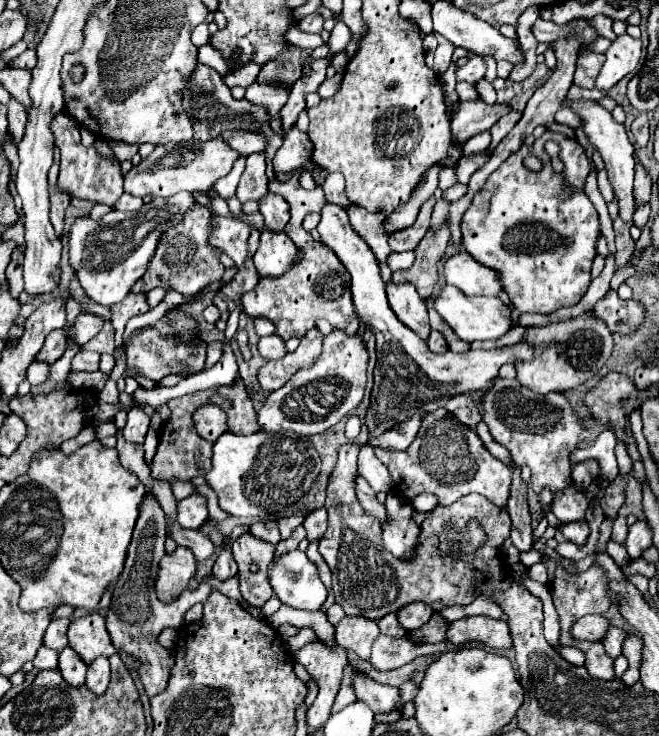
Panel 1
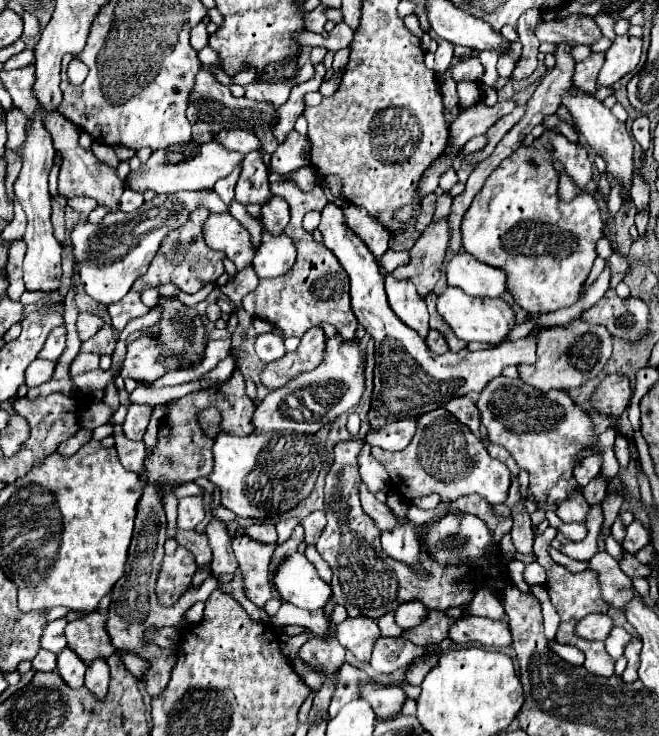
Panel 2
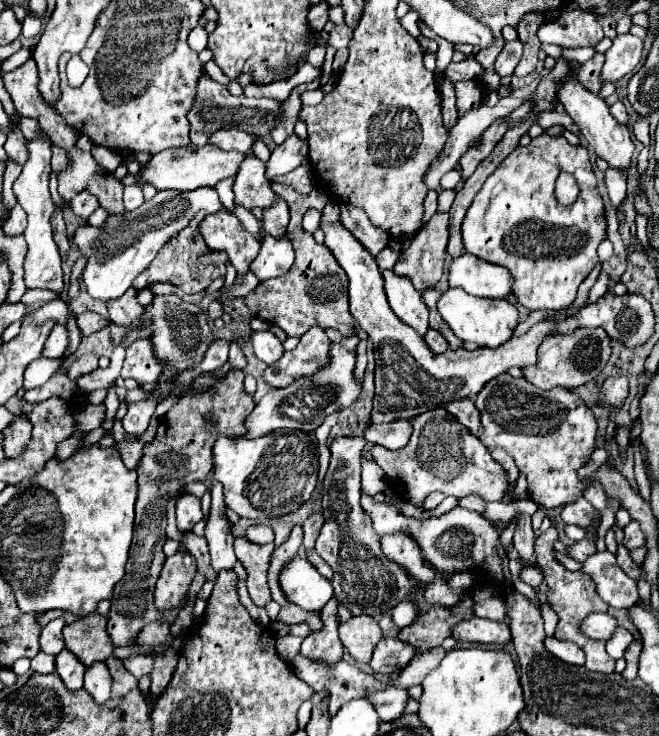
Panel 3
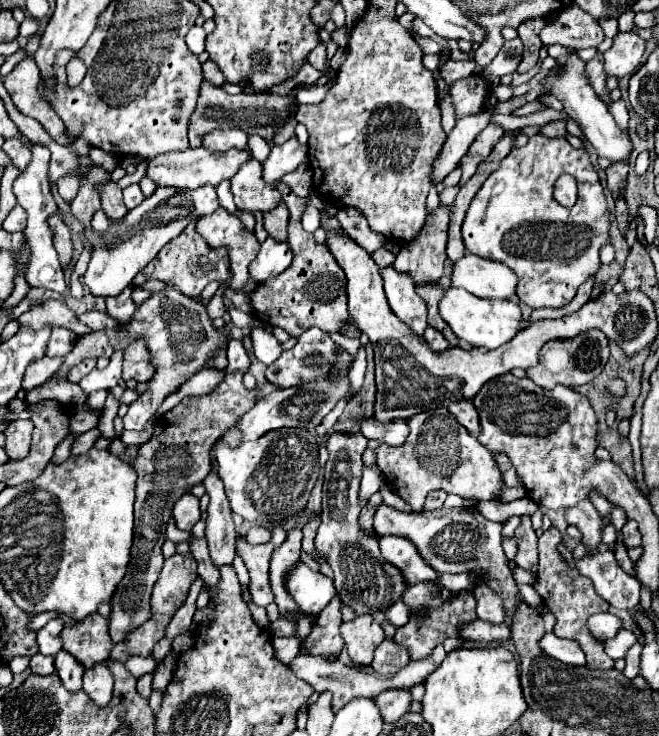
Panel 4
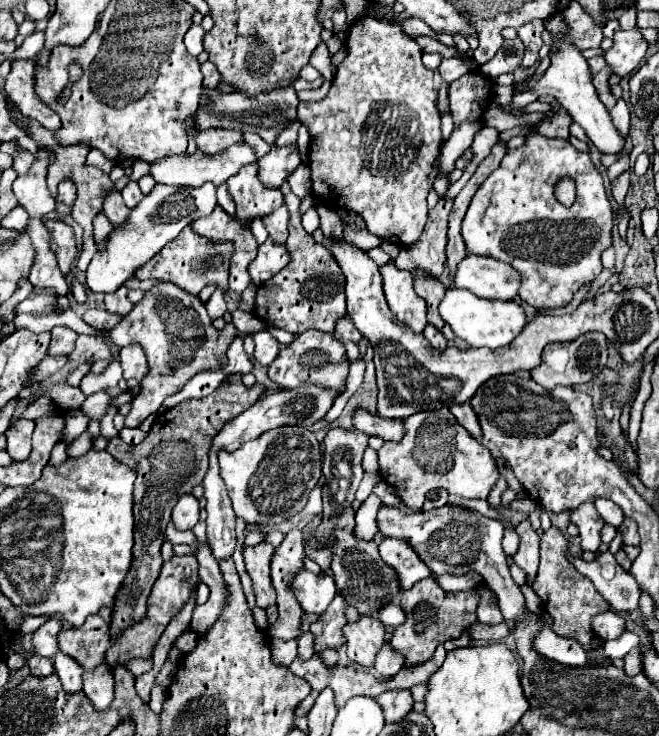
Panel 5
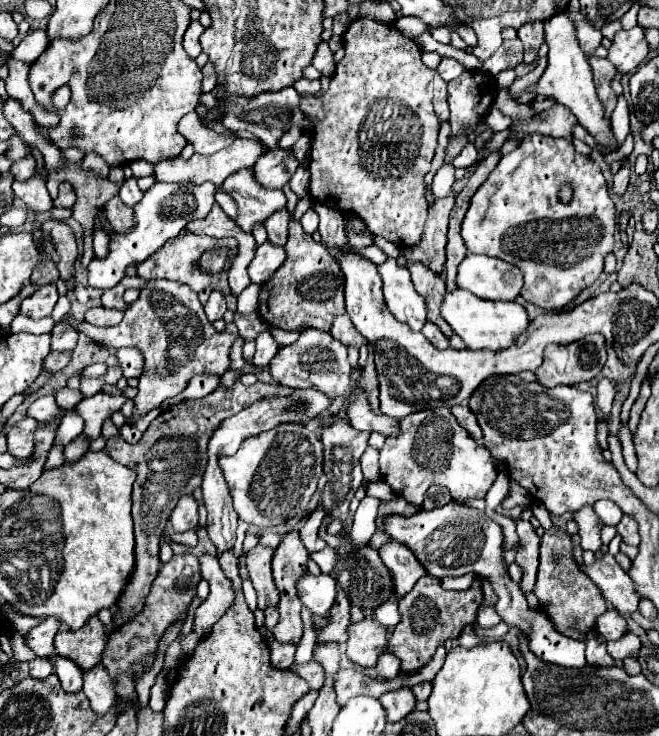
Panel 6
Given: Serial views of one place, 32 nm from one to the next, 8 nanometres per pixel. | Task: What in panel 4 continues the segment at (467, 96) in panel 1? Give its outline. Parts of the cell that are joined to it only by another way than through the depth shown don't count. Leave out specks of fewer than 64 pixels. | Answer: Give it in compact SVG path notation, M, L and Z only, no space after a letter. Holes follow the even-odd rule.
M474 74L462 80L456 80L450 86L452 106L456 110L456 118L464 118L468 114L480 112L490 96L490 84L484 80L484 76Z

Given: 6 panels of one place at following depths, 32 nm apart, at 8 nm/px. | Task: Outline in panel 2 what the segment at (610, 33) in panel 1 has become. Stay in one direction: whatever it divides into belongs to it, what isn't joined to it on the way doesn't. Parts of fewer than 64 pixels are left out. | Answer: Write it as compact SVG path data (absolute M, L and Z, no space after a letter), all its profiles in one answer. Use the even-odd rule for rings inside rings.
M596 14L594 16L594 20L596 20L596 24L602 28L602 34L606 36L606 38L610 38L610 40L614 40L616 38L616 32L614 32L614 16L610 16L610 14Z

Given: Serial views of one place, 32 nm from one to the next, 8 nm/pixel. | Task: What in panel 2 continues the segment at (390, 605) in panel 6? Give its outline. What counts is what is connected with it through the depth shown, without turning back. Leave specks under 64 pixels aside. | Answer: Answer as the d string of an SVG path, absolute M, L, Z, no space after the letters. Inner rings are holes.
M404 602L394 610L394 618L396 624L400 628L412 628L416 624L420 624L420 620L428 614L428 608L422 602Z

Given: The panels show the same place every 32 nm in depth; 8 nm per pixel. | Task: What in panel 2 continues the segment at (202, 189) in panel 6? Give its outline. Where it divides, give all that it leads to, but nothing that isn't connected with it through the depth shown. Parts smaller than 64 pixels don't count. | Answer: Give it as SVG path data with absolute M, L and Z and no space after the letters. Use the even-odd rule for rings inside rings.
M198 190L198 192L174 192L174 194L158 194L154 196L150 202L144 202L136 212L110 212L104 220L102 226L100 224L90 224L90 222L78 222L74 226L74 232L70 236L72 240L72 248L74 248L74 256L78 262L82 262L80 266L80 282L84 284L86 292L102 302L102 304L112 304L114 300L120 300L134 284L134 280L144 274L152 262L152 258L156 256L156 250L160 248L162 240L176 228L180 228L180 224L184 224L188 220L188 216L192 216L192 212L196 208L208 208L210 212L226 212L228 208L224 208L224 202L216 196L214 190Z

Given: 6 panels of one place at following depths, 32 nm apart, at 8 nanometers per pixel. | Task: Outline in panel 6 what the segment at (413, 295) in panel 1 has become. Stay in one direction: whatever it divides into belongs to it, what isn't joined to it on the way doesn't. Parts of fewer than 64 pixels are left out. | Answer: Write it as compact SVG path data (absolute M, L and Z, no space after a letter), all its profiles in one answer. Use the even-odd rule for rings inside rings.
M386 258L378 264L380 278L384 282L384 300L396 320L408 324L414 332L420 332L426 322L424 298L412 286L410 272L402 268L396 258Z

